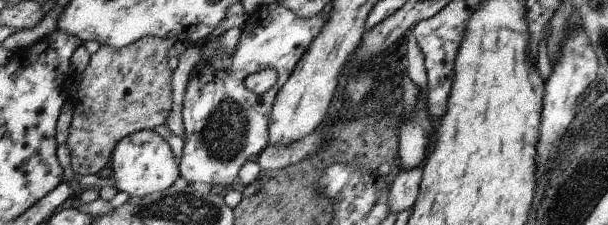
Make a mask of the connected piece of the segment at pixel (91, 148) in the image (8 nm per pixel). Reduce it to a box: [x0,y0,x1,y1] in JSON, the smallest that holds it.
[66,37,173,174]

